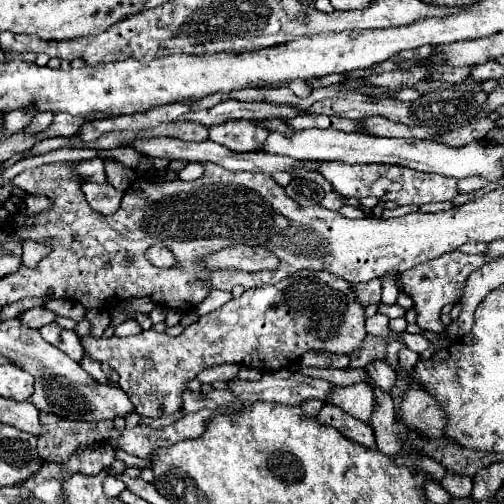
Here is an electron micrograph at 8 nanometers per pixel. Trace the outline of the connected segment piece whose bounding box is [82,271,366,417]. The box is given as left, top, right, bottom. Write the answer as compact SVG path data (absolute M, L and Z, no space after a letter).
M300 271L284 281L268 287L248 289L240 299L232 299L220 309L202 315L196 323L186 327L178 337L170 337L166 333L144 331L134 337L84 337L82 347L84 353L100 363L110 365L118 373L118 387L130 397L136 407L136 413L142 417L162 417L172 415L182 407L180 395L186 389L186 383L194 379L202 369L222 365L222 363L238 363L244 367L254 367L260 371L284 369L290 363L296 363L306 351L328 351L338 355L350 355L360 347L366 337L364 329L364 307L356 301L350 283L340 277L334 277L326 271Z

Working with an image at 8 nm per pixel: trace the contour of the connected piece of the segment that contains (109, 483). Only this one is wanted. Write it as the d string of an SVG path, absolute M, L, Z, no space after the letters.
M106 477L104 479L104 493L108 495L108 497L118 497L122 491L124 491L126 487L122 485L122 481L116 477L116 481L114 481L114 477Z

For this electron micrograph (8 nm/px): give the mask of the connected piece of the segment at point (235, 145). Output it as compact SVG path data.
M228 121L210 127L210 139L234 151L260 151L268 137L268 129L252 121Z

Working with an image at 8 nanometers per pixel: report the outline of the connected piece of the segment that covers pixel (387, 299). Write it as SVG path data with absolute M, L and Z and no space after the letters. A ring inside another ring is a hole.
M388 272L380 277L382 283L381 302L386 305L392 305L396 303L397 297L400 293L394 281L395 276L395 272Z

